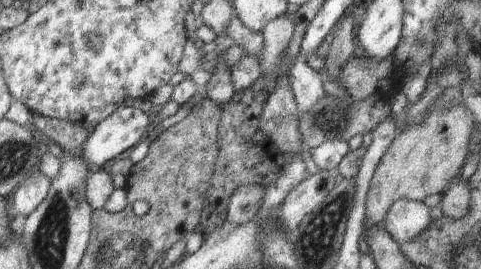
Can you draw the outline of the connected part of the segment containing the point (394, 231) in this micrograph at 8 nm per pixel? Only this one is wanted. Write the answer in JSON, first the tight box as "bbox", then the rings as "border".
{"bbox":[384,199,433,245],"border":[[[398,199],[386,213],[384,231],[399,245],[412,243],[433,222],[432,211],[424,202]]]}

